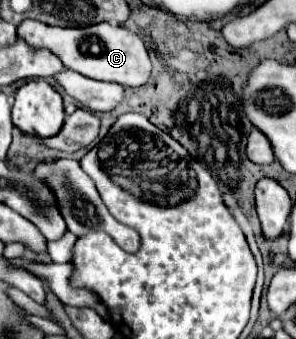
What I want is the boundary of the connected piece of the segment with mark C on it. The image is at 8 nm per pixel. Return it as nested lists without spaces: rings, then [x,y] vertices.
[[[27,18],[17,26],[17,36],[31,50],[51,50],[65,64],[65,68],[71,68],[93,80],[115,82],[121,86],[143,86],[151,74],[151,60],[143,40],[135,32],[109,22],[85,28],[55,28]]]

